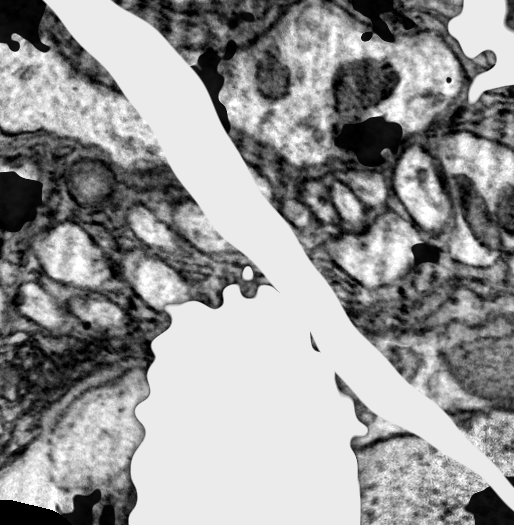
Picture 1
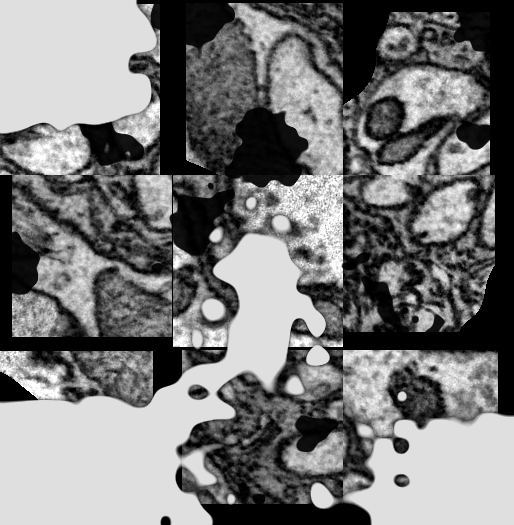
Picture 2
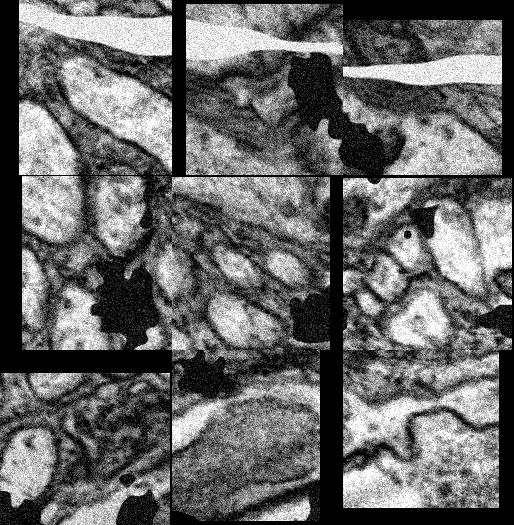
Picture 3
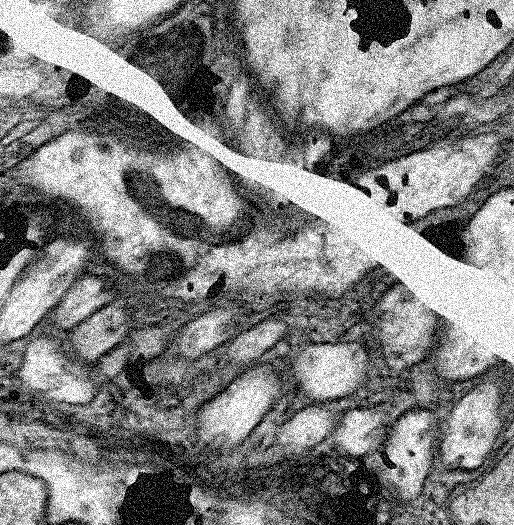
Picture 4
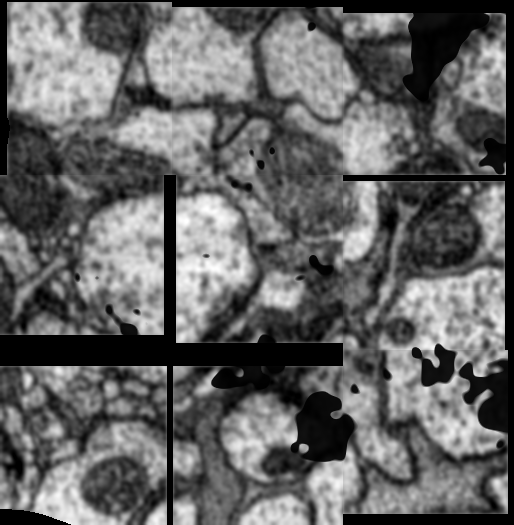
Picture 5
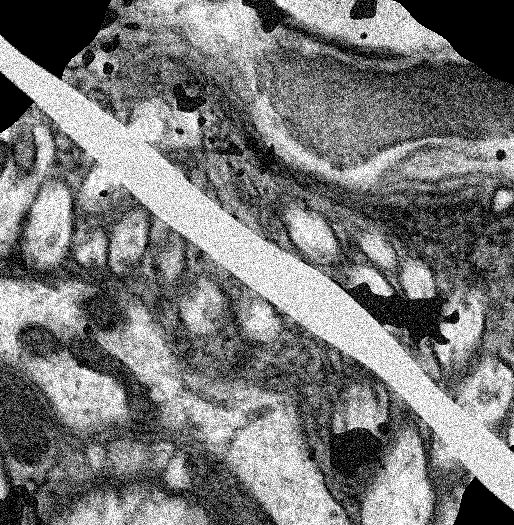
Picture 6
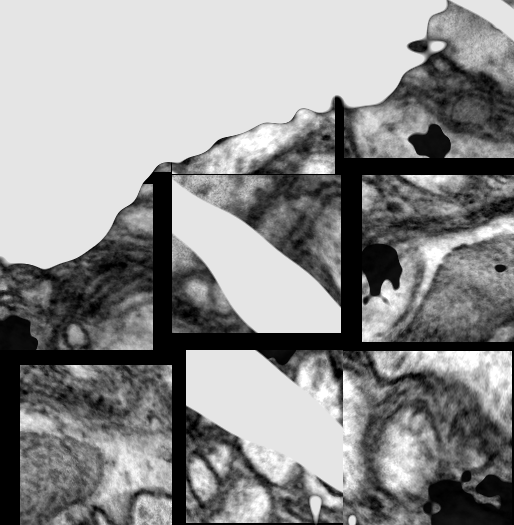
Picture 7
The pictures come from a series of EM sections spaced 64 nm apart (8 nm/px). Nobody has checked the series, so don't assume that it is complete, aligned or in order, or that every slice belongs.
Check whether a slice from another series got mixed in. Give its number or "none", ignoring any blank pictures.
5

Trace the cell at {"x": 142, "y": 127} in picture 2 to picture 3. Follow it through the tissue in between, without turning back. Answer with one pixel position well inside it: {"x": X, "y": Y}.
{"x": 125, "y": 208}

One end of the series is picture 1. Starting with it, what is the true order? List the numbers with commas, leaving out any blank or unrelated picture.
1, 2, 7, 6, 4, 3

